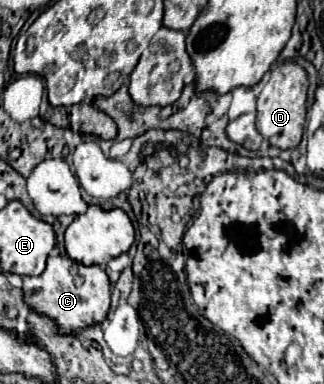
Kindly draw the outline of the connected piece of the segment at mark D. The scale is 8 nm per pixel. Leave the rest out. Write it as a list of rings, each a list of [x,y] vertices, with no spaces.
[[[282,62],[270,72],[270,80],[258,96],[258,132],[276,148],[290,150],[296,148],[302,140],[304,122],[306,122],[306,92],[308,92],[308,74],[296,62]]]

